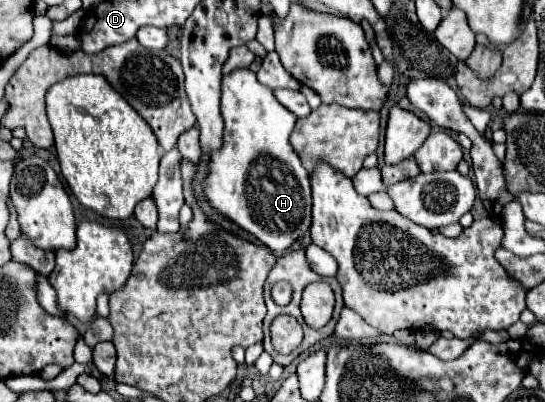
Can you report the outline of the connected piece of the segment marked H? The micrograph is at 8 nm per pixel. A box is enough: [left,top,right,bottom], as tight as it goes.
[204,69,310,255]

